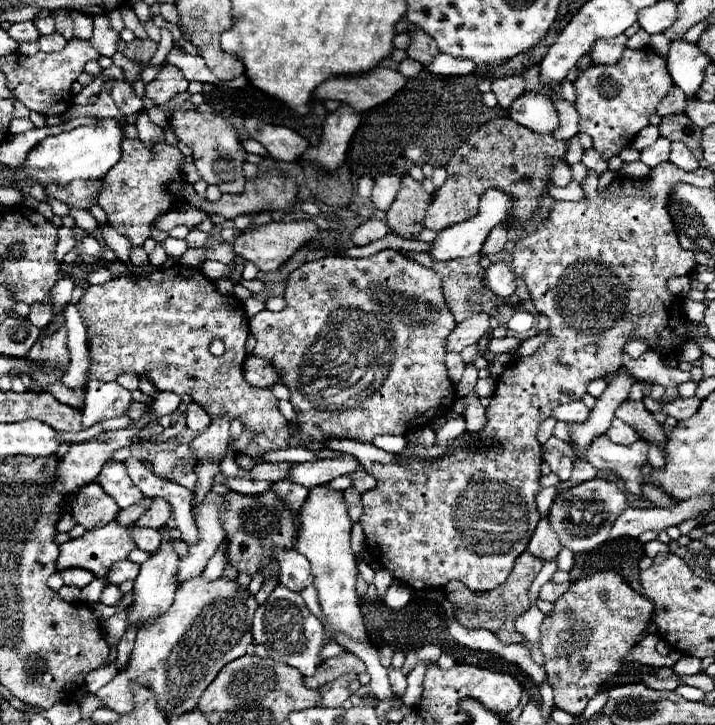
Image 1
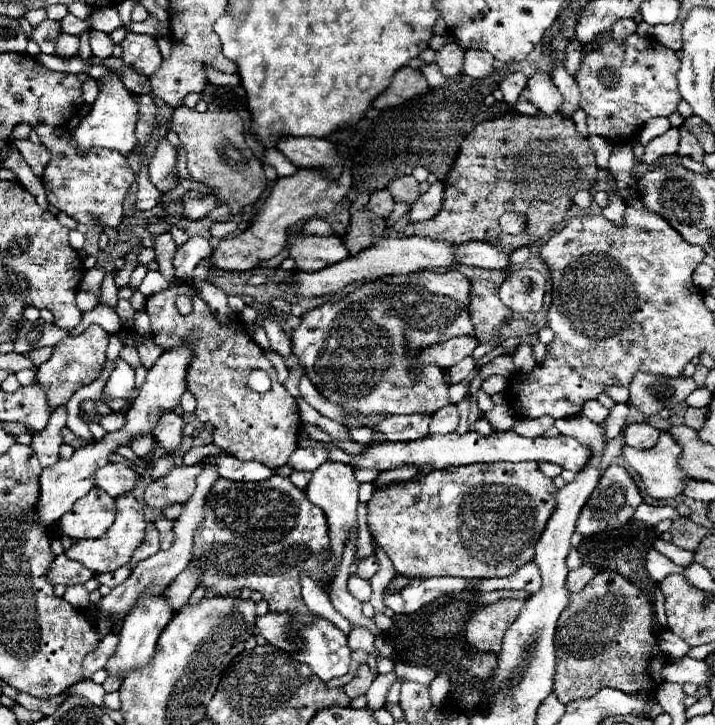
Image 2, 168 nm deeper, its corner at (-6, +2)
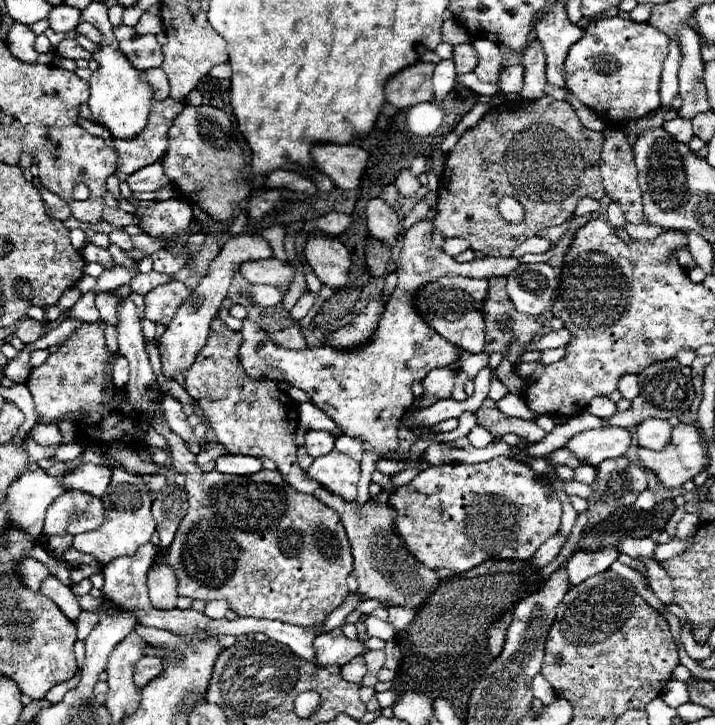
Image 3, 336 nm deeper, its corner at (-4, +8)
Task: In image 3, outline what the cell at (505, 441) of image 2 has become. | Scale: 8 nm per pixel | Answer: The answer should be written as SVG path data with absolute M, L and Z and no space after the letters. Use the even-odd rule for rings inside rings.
M605 427L593 431L581 431L573 435L565 447L583 463L597 467L601 461L621 457L631 445L631 433L623 427Z

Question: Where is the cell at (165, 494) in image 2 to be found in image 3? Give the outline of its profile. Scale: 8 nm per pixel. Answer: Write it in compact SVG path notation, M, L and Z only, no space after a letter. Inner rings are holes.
M209 443L207 449L201 449L201 453L197 455L197 463L199 463L201 471L213 471L215 459L217 459L217 455L221 455L221 451L225 451L225 449L219 447L219 443Z

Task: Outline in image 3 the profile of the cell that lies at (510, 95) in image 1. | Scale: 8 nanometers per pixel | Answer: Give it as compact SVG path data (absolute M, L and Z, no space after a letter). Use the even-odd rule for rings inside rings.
M523 65L505 67L499 75L499 91L501 93L519 93L523 87Z

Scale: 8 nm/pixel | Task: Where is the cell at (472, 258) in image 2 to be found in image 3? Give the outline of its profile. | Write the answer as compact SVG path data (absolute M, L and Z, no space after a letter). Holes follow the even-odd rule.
M459 237L445 239L445 243L443 243L443 251L445 251L447 255L451 255L451 257L457 257L459 253L463 253L463 251L467 251L467 249L471 249L471 245L469 245L465 239L459 239Z

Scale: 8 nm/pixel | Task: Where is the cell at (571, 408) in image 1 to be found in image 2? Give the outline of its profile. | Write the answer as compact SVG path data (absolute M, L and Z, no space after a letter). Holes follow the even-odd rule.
M587 401L583 405L583 415L595 423L603 423L609 417L609 409L605 409L599 401Z

